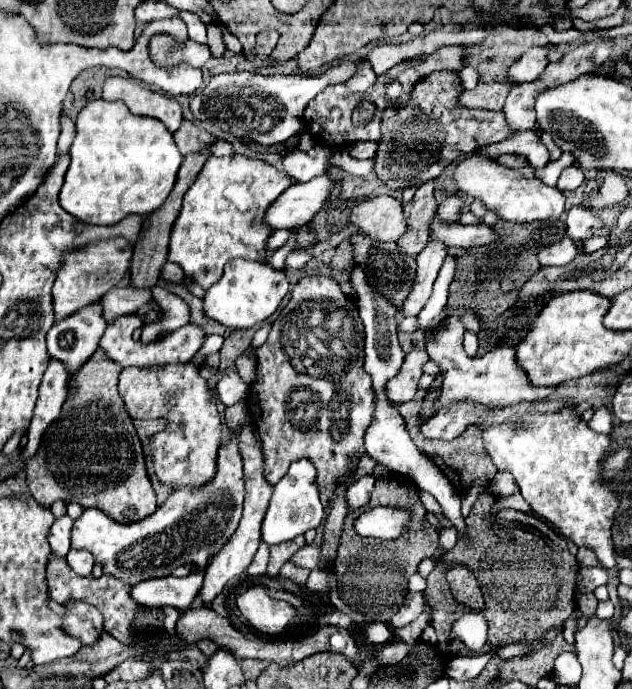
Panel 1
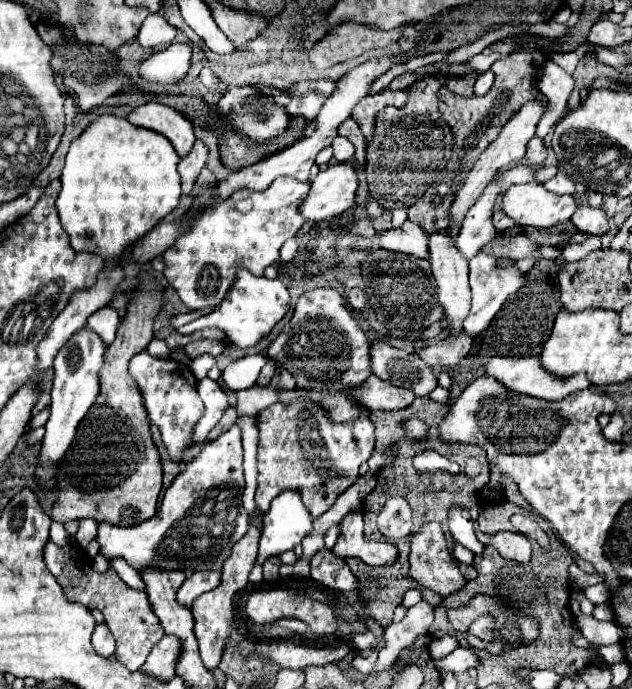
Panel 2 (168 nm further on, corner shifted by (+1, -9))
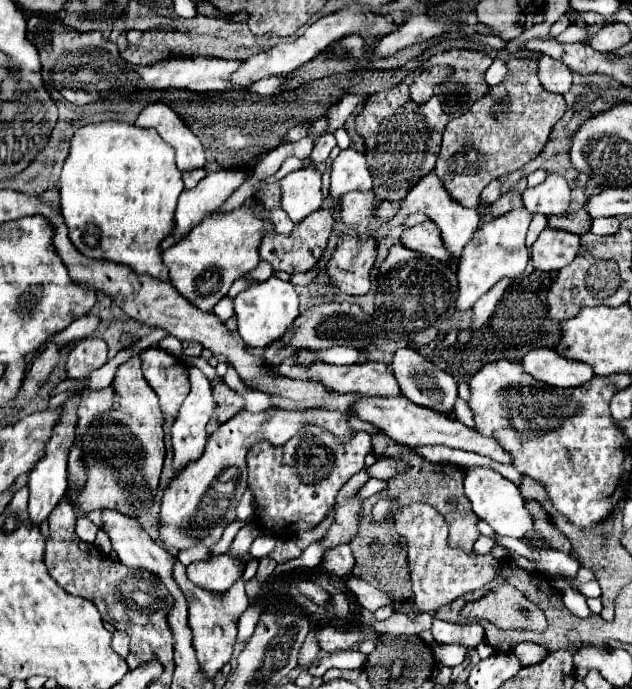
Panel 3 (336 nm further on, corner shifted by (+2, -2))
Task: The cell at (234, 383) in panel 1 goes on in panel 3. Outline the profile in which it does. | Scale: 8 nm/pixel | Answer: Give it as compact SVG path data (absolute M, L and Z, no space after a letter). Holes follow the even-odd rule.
M195 367L189 369L189 381L191 381L191 393L187 395L185 403L181 405L179 417L175 419L173 427L171 427L171 439L173 439L173 465L175 471L179 471L179 467L185 467L185 463L197 459L203 449L205 449L205 441L207 441L207 433L205 433L205 425L209 423L213 409L215 409L215 399L213 399L213 387L209 383L209 379Z

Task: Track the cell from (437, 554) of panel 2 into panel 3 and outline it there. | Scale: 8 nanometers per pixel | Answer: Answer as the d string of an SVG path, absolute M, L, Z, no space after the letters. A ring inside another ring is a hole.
M413 503L401 507L393 515L395 529L403 537L409 557L409 575L413 581L413 603L419 613L435 613L439 607L451 603L463 593L481 589L499 575L501 559L487 555L465 555L461 549L453 549L447 543L447 523L443 515L425 503Z

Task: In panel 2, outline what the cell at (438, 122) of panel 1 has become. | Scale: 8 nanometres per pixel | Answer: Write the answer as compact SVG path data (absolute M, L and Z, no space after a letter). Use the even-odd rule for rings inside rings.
M436 74L424 78L422 82L414 82L406 88L408 102L404 108L386 106L378 112L374 138L366 142L366 180L370 188L370 196L386 210L408 208L412 206L434 182L434 172L442 170L450 158L452 138L450 128L444 126L440 112L438 88L446 84L454 94L456 86L452 80L444 80Z

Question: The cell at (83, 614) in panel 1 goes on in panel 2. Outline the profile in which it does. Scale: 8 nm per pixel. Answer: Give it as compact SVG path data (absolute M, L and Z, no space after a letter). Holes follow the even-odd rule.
M98 624L96 626L94 636L92 636L92 644L94 644L94 650L100 656L114 656L116 642L114 642L114 636L110 634L110 630L108 630L106 624Z

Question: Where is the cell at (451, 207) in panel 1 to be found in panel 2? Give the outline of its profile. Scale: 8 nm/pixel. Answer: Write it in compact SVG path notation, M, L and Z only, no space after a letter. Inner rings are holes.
M528 102L528 104L524 104L524 106L514 114L514 118L502 128L500 136L498 136L498 138L488 146L488 150L478 158L478 162L476 162L474 168L470 170L464 186L458 190L456 200L454 200L454 204L452 204L452 224L446 228L446 232L450 232L452 238L458 236L460 224L462 224L468 208L476 202L476 198L478 198L480 192L486 188L486 184L492 180L492 176L494 176L498 170L510 166L512 162L518 162L518 160L524 158L524 154L526 154L526 144L528 144L528 140L534 136L536 124L538 124L540 116L544 114L544 110L546 110L546 106L544 106L542 102Z

